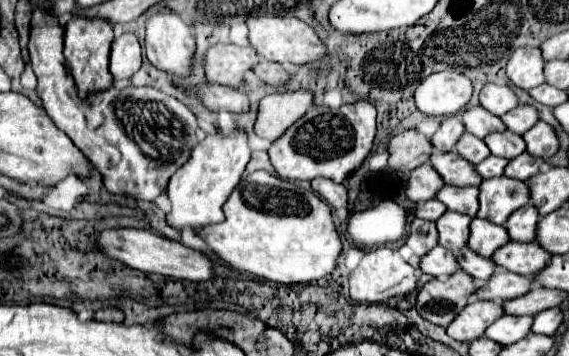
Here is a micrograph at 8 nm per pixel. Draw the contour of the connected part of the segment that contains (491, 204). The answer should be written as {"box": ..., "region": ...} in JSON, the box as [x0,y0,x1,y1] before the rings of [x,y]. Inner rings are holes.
{"box":[479,176,531,224],"region":[[[507,176],[487,178],[479,186],[479,218],[495,224],[505,224],[507,218],[531,200],[527,182],[513,180]]]}

